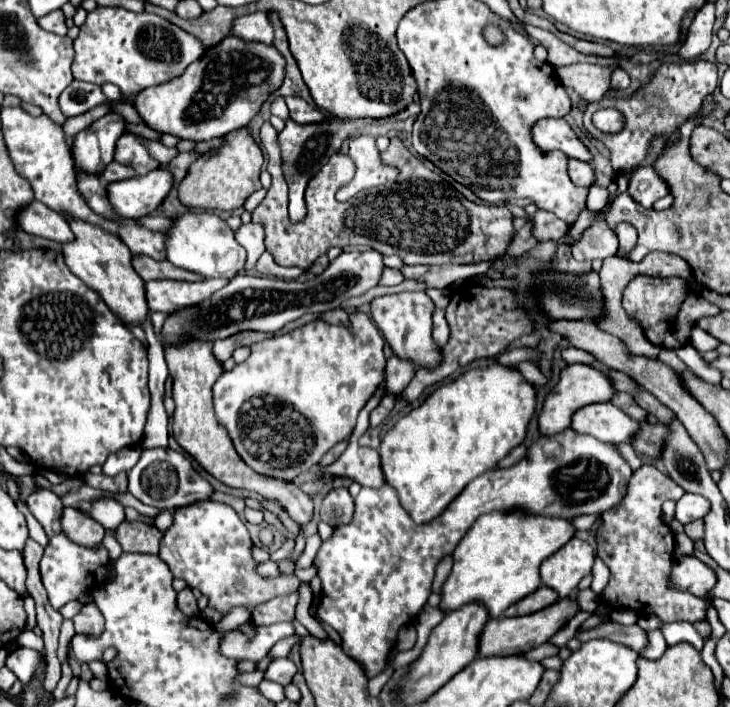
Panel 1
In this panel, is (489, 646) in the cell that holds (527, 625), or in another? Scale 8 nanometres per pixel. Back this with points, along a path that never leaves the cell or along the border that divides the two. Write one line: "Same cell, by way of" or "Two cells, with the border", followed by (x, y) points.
Same cell, by way of (509, 635)

